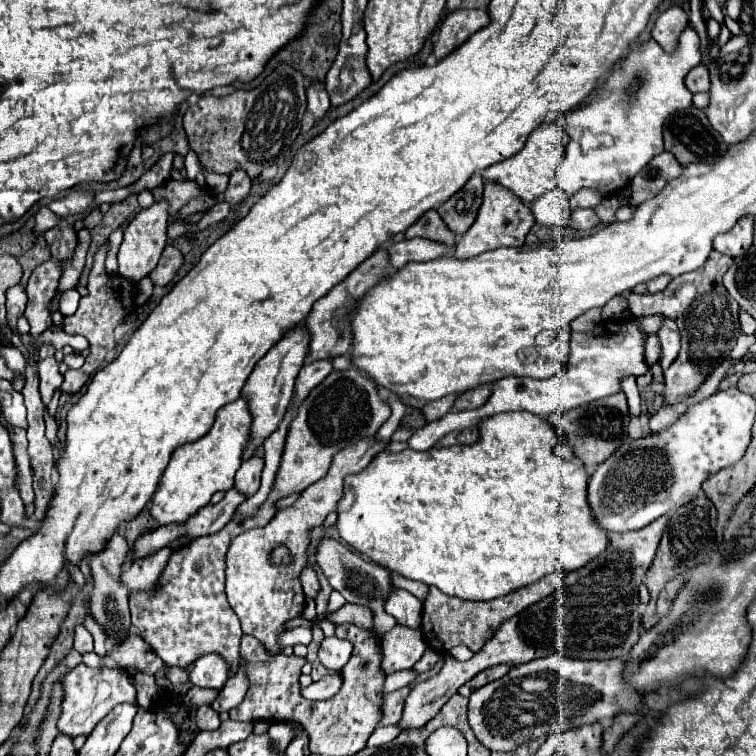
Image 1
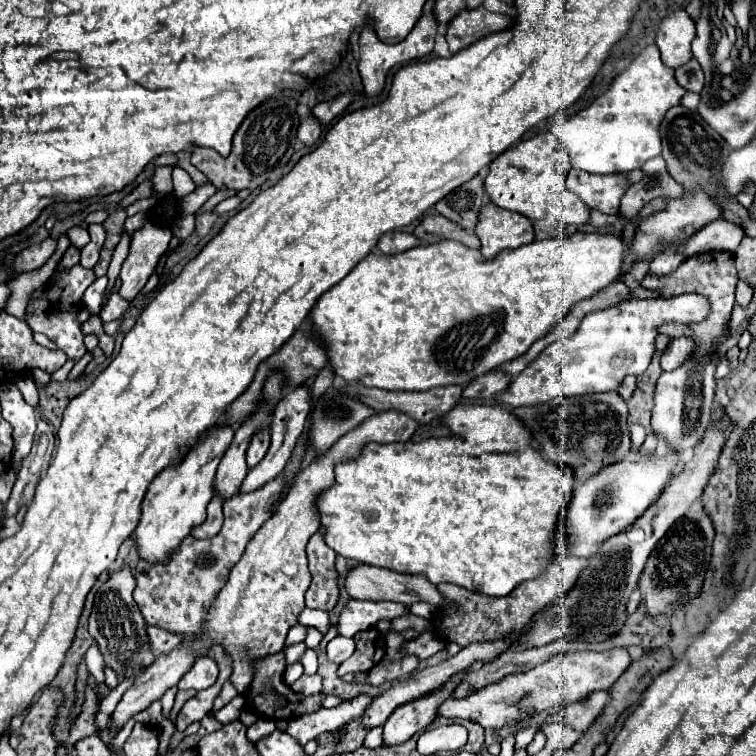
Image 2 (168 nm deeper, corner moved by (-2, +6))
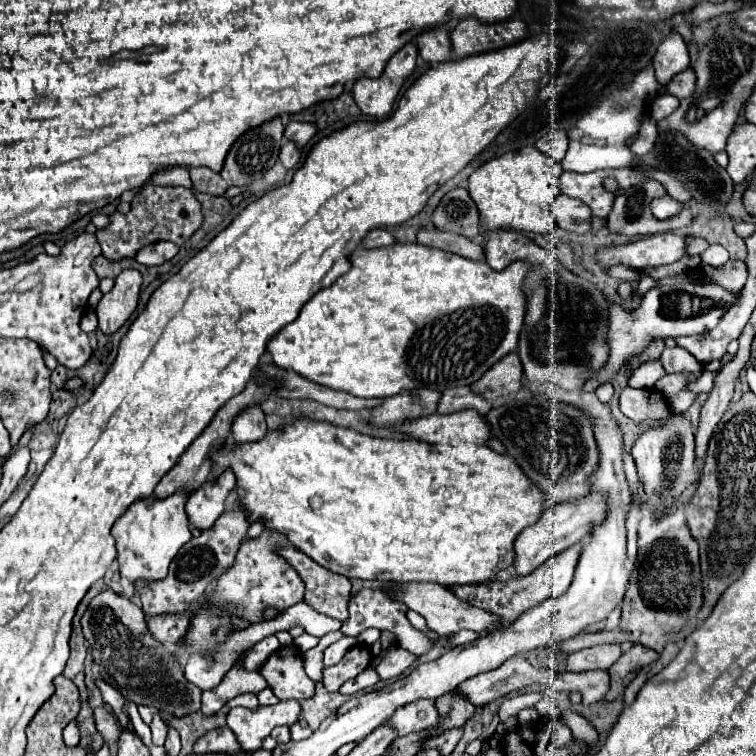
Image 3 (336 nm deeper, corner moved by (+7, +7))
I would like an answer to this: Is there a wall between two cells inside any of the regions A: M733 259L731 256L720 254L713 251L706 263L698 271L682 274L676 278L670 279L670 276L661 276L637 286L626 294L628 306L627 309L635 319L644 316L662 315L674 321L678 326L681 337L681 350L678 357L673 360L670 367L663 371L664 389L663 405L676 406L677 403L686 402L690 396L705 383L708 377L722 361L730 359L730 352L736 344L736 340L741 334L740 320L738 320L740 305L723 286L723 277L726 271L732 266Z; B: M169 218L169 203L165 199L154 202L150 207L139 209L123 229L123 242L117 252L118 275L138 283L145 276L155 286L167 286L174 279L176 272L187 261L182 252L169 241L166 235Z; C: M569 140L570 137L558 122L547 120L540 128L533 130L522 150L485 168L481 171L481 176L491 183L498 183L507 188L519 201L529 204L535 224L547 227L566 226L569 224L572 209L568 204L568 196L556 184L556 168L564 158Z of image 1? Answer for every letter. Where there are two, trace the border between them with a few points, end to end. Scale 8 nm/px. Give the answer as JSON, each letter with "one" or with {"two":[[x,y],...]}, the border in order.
{"A":{"two":[[670,279],[667,285],[656,293],[639,294],[630,292]]},"B":{"two":[[168,240],[164,244],[157,263],[147,276]]},"C":{"two":[[557,188],[545,191],[529,204]]}}

